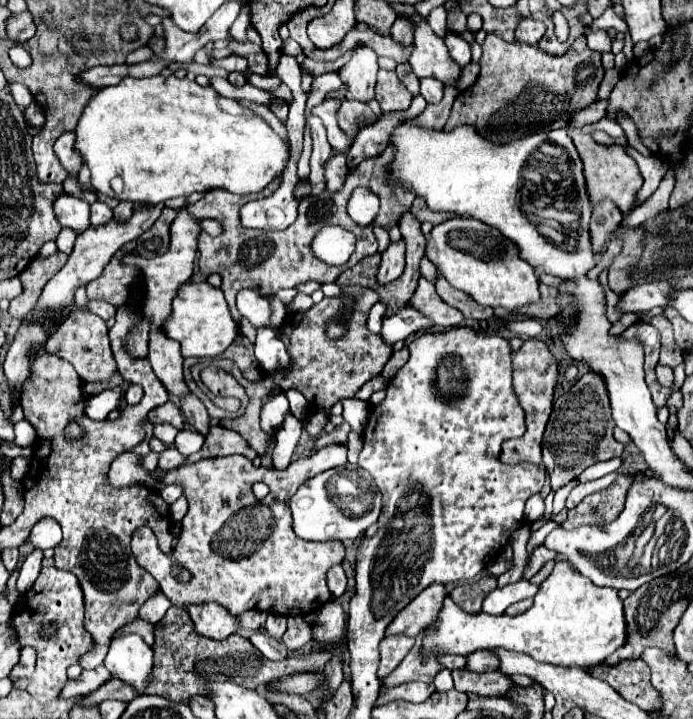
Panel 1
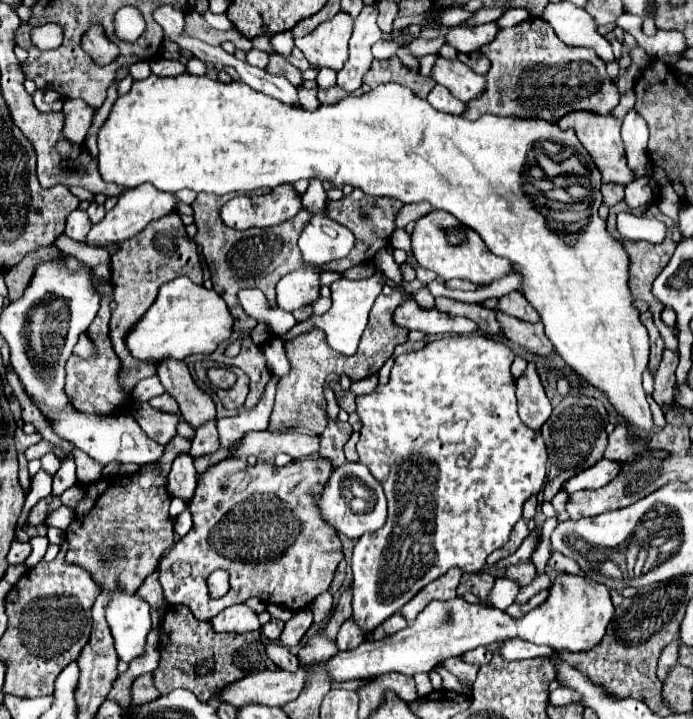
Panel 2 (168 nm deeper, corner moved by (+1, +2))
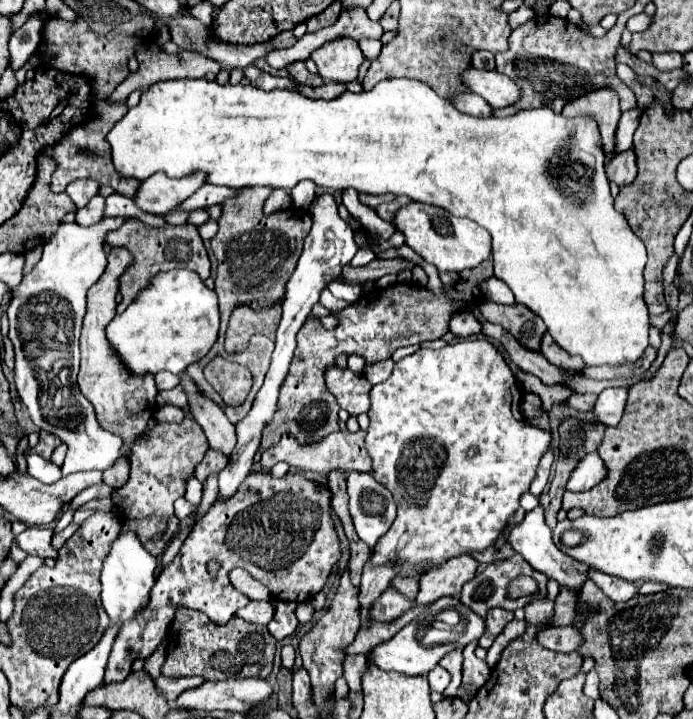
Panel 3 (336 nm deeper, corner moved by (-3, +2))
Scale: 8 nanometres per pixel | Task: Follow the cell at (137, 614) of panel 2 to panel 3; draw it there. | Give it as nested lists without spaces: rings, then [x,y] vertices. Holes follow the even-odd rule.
[[[120,532],[112,544],[110,554],[104,560],[102,568],[102,606],[112,622],[124,624],[134,620],[148,604],[150,604],[150,590],[156,582],[156,558],[150,556],[140,540],[136,540],[134,532]]]

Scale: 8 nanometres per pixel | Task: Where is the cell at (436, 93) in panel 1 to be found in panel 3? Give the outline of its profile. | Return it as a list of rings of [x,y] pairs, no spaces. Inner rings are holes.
[[[466,92],[466,94],[454,94],[450,96],[450,102],[464,114],[470,114],[470,116],[490,116],[492,114],[492,108],[490,104],[484,102],[484,98],[472,94],[472,92]]]

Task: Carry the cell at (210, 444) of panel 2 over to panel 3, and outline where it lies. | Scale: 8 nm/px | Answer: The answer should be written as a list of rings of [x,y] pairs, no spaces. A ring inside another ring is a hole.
[[[210,448],[210,450],[204,454],[204,460],[196,466],[196,472],[194,472],[194,474],[196,474],[196,478],[198,478],[200,482],[204,482],[208,474],[220,472],[226,464],[228,464],[228,458],[226,458],[222,452],[216,452],[216,450]]]

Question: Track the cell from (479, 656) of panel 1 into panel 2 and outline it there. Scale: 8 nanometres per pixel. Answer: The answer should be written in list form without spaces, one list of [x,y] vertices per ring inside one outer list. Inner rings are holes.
[[[508,640],[504,642],[498,652],[504,656],[504,660],[522,660],[522,658],[544,658],[552,656],[554,650],[550,646],[538,646],[526,640]]]

